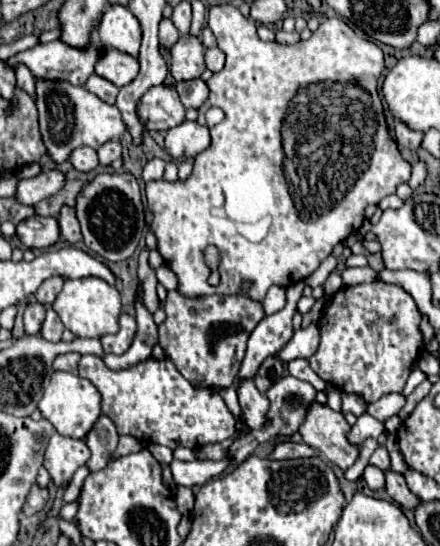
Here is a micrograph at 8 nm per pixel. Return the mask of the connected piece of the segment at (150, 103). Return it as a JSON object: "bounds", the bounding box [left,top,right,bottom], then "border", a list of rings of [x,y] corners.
{"bounds":[138,86,184,130],"border":[[[154,86],[138,102],[138,118],[146,130],[170,130],[184,122],[184,112],[174,86]]]}

